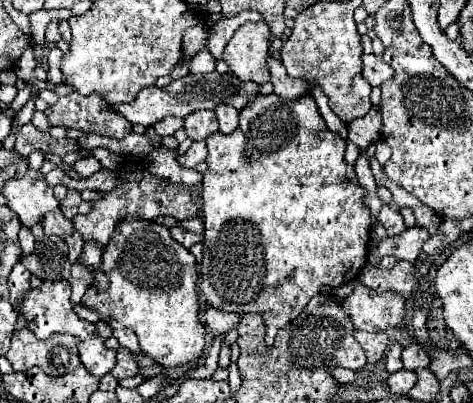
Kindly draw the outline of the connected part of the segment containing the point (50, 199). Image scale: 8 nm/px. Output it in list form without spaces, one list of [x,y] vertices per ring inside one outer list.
[[[30,169],[22,179],[6,181],[2,195],[6,197],[6,205],[18,215],[20,223],[28,229],[34,225],[42,225],[42,219],[48,211],[58,209],[58,199],[48,187],[42,173]]]

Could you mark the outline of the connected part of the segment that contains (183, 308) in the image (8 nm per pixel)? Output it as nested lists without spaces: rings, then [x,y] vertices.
[[[128,217],[116,227],[108,247],[102,255],[102,271],[110,279],[110,289],[96,291],[88,287],[82,297],[82,305],[100,313],[100,319],[110,327],[128,327],[138,335],[140,349],[146,357],[160,363],[162,367],[178,367],[192,363],[204,355],[204,335],[206,329],[198,319],[198,291],[196,291],[196,259],[180,243],[172,241],[170,231],[154,221],[136,221]]]

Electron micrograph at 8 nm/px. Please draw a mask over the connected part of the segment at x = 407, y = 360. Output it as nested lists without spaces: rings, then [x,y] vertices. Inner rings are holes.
[[[412,343],[412,345],[404,347],[404,351],[402,351],[402,361],[404,361],[404,369],[416,371],[416,369],[420,369],[420,367],[428,367],[430,357],[428,357],[428,353],[424,351],[422,345]]]

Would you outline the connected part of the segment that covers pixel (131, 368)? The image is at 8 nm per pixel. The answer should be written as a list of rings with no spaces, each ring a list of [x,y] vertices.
[[[118,349],[116,365],[114,365],[114,369],[112,369],[110,373],[112,373],[116,379],[124,379],[124,377],[134,377],[134,375],[138,375],[138,365],[136,365],[132,353],[126,351],[126,349]]]

